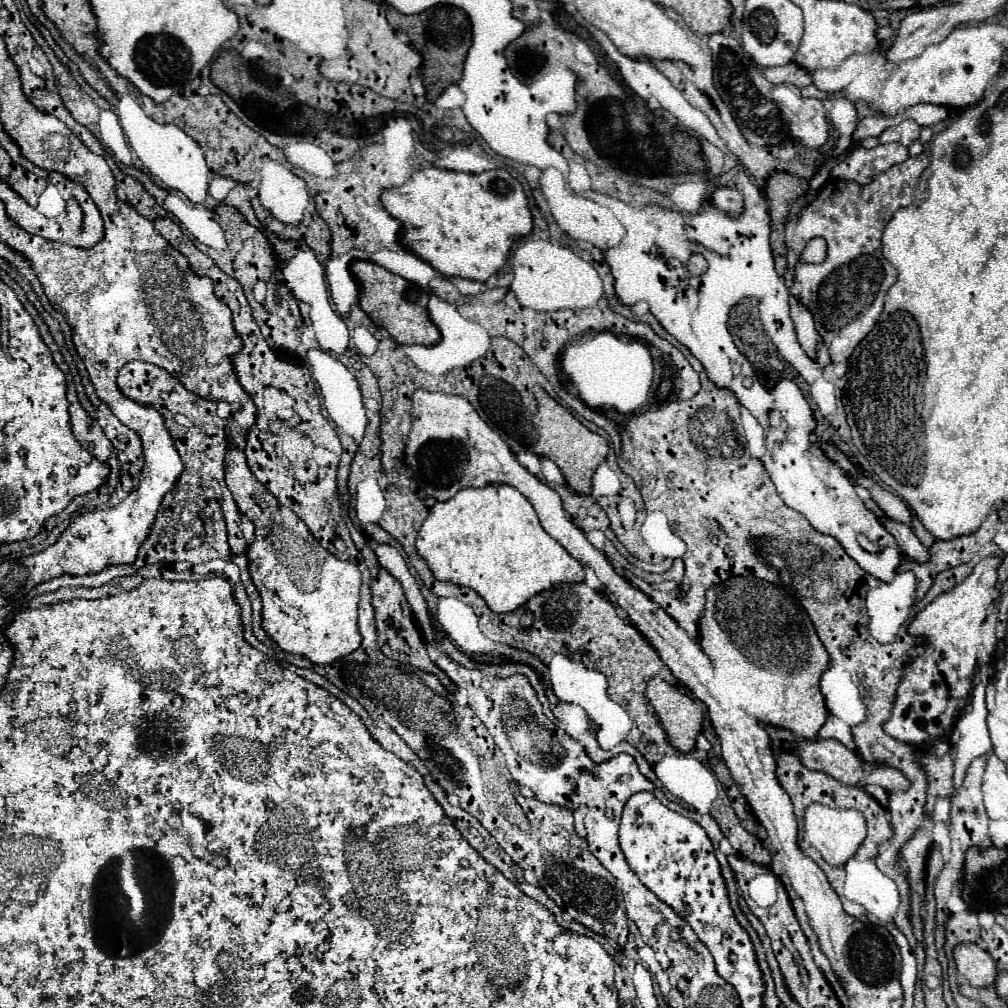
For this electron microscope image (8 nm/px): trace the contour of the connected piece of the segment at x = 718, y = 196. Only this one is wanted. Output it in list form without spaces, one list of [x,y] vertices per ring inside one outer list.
[[[719,186],[711,194],[711,202],[725,212],[739,212],[741,210],[741,194],[731,186]]]

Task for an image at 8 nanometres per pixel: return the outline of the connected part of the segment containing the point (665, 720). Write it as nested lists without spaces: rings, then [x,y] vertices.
[[[653,676],[645,686],[645,698],[653,706],[671,748],[689,752],[701,728],[701,708],[661,676]]]

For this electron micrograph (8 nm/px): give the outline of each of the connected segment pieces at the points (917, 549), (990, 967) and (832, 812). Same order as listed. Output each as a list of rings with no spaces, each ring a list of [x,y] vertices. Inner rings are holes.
[[[889,516],[879,518],[879,522],[895,538],[895,542],[899,544],[899,548],[901,548],[903,554],[907,554],[913,560],[927,560],[929,558],[927,548],[919,542],[919,538],[913,534],[913,530],[911,530],[909,524],[899,522],[899,520],[893,520]]]
[[[961,942],[953,948],[953,960],[957,966],[957,972],[967,978],[973,986],[991,986],[995,978],[995,962],[991,956],[981,950],[973,942]]]
[[[811,804],[805,810],[803,826],[805,826],[803,838],[815,850],[819,850],[821,858],[831,866],[845,864],[855,854],[861,840],[865,838],[865,820],[863,820],[863,814],[859,814],[857,810],[845,810],[845,808],[841,810],[841,808],[831,808],[825,804]]]

